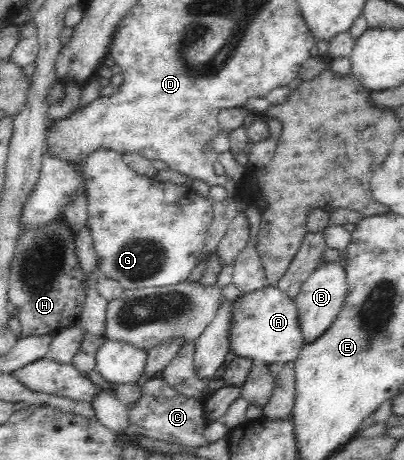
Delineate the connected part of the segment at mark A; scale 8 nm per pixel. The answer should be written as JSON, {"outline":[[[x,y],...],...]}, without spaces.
{"outline":[[[267,286],[245,293],[235,298],[237,310],[234,327],[231,329],[231,349],[237,356],[261,359],[265,363],[294,362],[303,346],[303,330],[299,318],[297,303],[294,298],[281,291],[279,287]]]}

